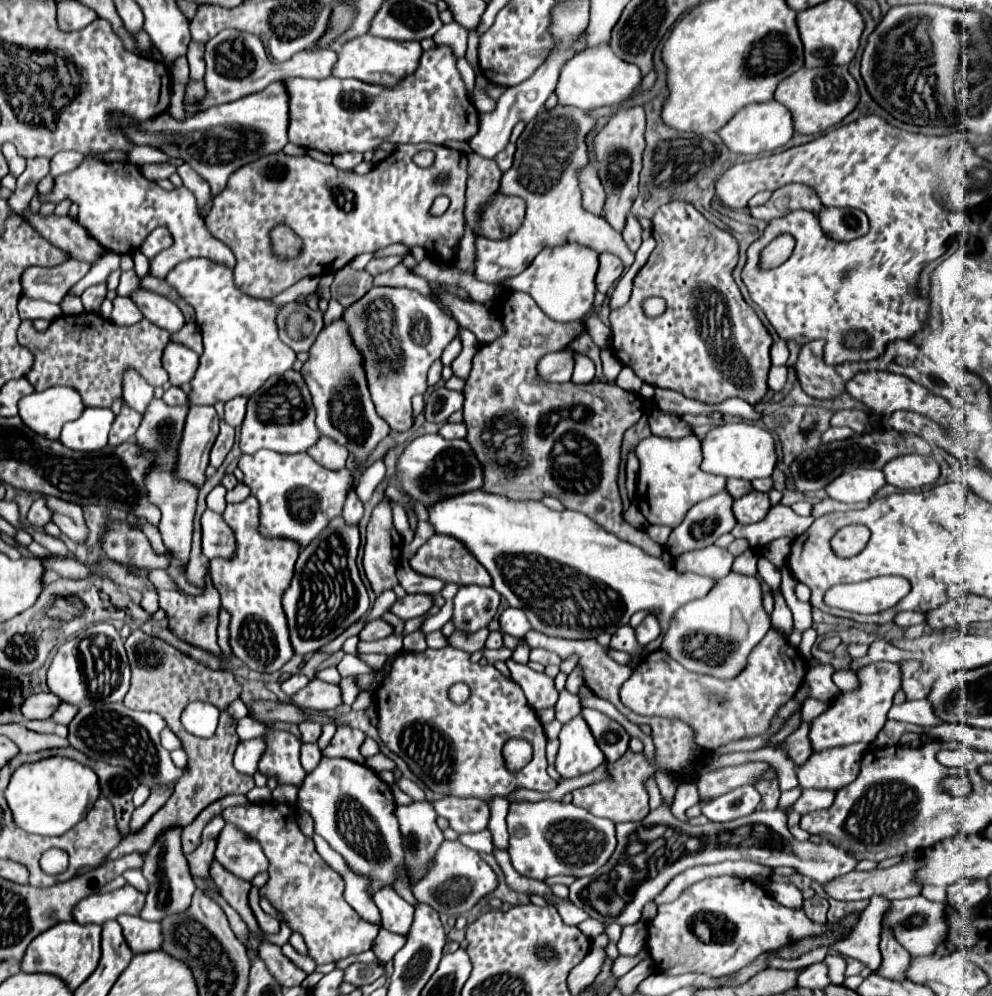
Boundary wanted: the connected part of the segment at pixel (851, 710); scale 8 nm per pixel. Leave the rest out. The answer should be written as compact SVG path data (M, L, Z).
M870 663L856 671L860 685L852 691L844 691L834 697L828 709L810 723L812 751L824 751L834 747L846 747L852 743L872 743L878 731L886 723L886 715L892 707L892 697L900 689L900 667L898 663Z

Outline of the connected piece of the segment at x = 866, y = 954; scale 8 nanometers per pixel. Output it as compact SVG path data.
M872 897L870 905L862 913L862 921L858 921L852 933L844 941L834 945L834 949L844 953L846 957L862 961L870 969L876 969L880 965L880 949L878 949L880 921L888 907L890 907L888 897Z

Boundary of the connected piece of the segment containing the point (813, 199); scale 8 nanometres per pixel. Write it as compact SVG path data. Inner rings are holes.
M790 183L790 185L780 187L778 191L774 191L772 197L768 199L768 203L764 203L760 207L752 207L750 213L756 219L770 221L774 217L782 217L796 209L808 209L812 213L818 213L822 209L822 201L820 201L818 193L814 193L814 189L810 189L808 185Z

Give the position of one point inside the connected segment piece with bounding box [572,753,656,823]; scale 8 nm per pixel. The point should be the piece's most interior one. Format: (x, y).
(623, 798)

